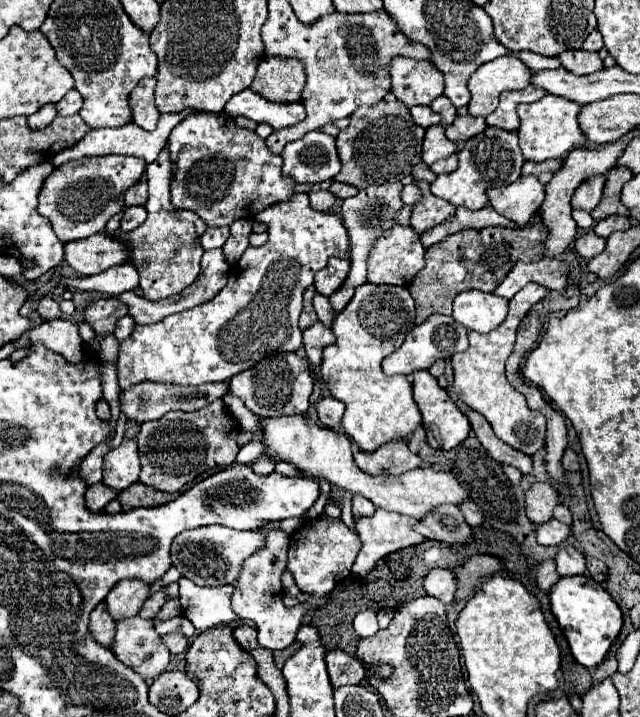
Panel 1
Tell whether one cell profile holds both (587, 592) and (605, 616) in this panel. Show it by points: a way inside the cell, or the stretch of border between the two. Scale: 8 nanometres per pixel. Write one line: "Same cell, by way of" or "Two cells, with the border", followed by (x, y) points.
Same cell, by way of (587, 605)

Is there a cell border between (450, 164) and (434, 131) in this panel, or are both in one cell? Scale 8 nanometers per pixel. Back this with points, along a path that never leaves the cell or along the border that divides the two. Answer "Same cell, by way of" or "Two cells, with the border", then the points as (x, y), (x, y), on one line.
Two cells, with the border (429, 166), (431, 166), (431, 164), (434, 164), (435, 162), (438, 162), (439, 160), (448, 158), (449, 156), (451, 156), (451, 154), (458, 153)

